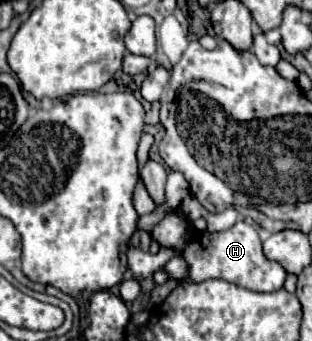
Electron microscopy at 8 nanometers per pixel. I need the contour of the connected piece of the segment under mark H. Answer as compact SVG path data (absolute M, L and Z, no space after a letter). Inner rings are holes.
M176 214L164 216L160 224L154 226L152 238L164 246L176 248L182 258L188 262L188 278L192 282L204 282L206 278L222 278L226 282L232 282L240 288L248 288L254 292L274 292L284 286L286 270L274 262L268 260L262 252L262 240L252 224L246 220L238 220L232 228L216 234L208 232L198 232L194 230L184 218ZM184 230L184 232L180 232Z

